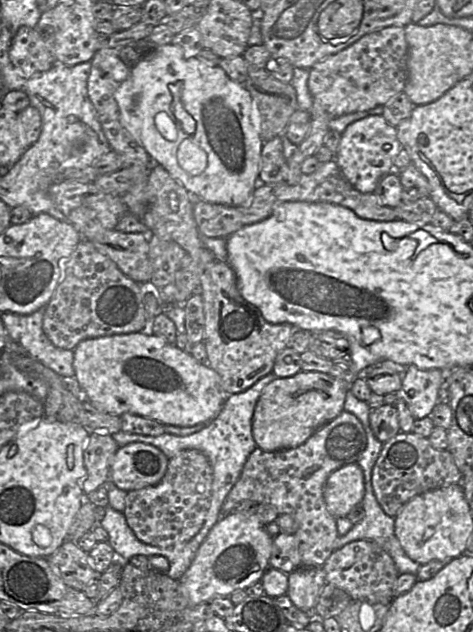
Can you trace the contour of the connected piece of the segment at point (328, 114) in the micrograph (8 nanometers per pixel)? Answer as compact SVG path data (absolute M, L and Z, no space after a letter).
M390 26L369 33L349 47L315 63L309 69L308 78L308 89L313 98L310 131L288 160L300 166L324 145L330 130L329 122L333 118L384 106L404 91L406 80L407 42L404 27Z

